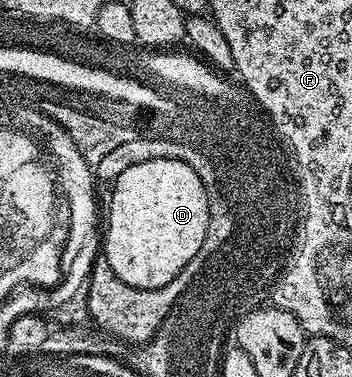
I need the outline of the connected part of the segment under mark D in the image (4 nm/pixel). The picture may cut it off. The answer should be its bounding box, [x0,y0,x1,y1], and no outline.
[104,159,209,290]

